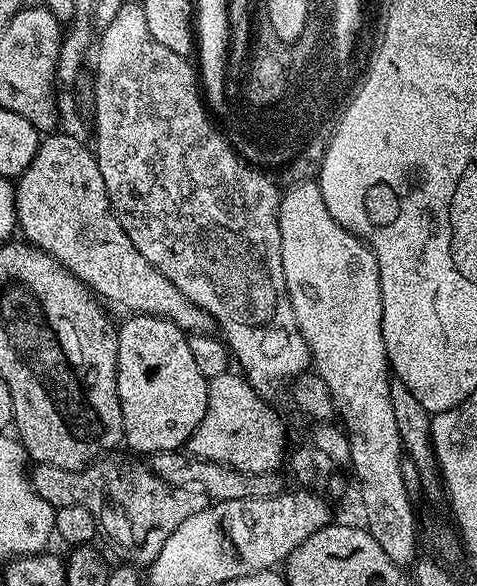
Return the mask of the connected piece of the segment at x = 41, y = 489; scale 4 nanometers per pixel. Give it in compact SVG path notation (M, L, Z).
M107 454L78 472L38 464L35 472L33 469L29 473L30 483L36 494L56 510L64 506L84 506L84 510L96 518L103 537L106 535L116 547L135 556L139 565L146 566L160 554L164 542L168 542L168 534L172 534L184 518L192 518L192 514L204 510L208 498L193 488L177 488L164 482L164 478L150 469L149 463L142 461L141 464L133 460L138 459L133 455L118 455Z

